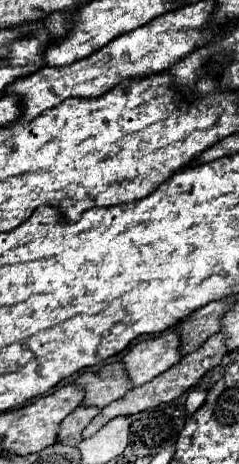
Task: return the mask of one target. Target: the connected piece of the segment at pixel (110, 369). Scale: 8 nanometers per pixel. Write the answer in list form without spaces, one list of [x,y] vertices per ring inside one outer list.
[[[122,362],[104,364],[98,372],[84,372],[74,380],[74,386],[84,388],[84,406],[104,408],[110,402],[122,398],[132,386],[124,374]]]

